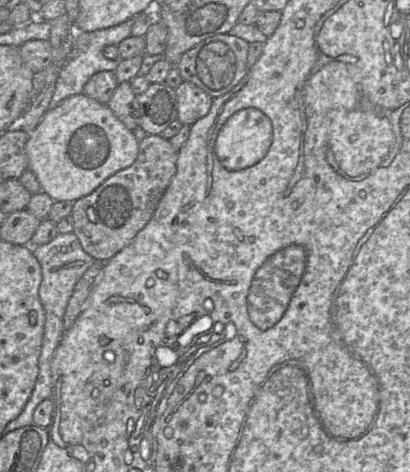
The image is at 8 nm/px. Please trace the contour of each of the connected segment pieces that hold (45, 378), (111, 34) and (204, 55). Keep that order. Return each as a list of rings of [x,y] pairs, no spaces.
[[[73,232],[67,234],[59,233],[51,242],[33,247],[33,254],[42,268],[39,297],[46,313],[42,349],[38,360],[39,373],[32,394],[25,407],[17,418],[7,424],[4,428],[3,435],[17,428],[33,425],[34,410],[43,400],[51,398],[51,362],[64,334],[64,316],[69,299],[71,298],[75,285],[86,270],[95,263],[98,263],[92,256],[83,250],[78,237]]]
[[[130,18],[127,21],[110,28],[93,32],[75,31],[74,48],[71,49],[71,59],[60,71],[48,110],[55,108],[64,99],[70,96],[82,94],[85,84],[95,73],[101,71],[115,72],[121,59],[109,60],[104,57],[103,50],[106,46],[117,46],[122,40],[132,36],[131,31],[134,22],[135,18]]]
[[[228,33],[219,34],[186,51],[175,67],[183,81],[195,84],[215,99],[227,94],[246,76],[248,50],[249,43],[244,39]]]

